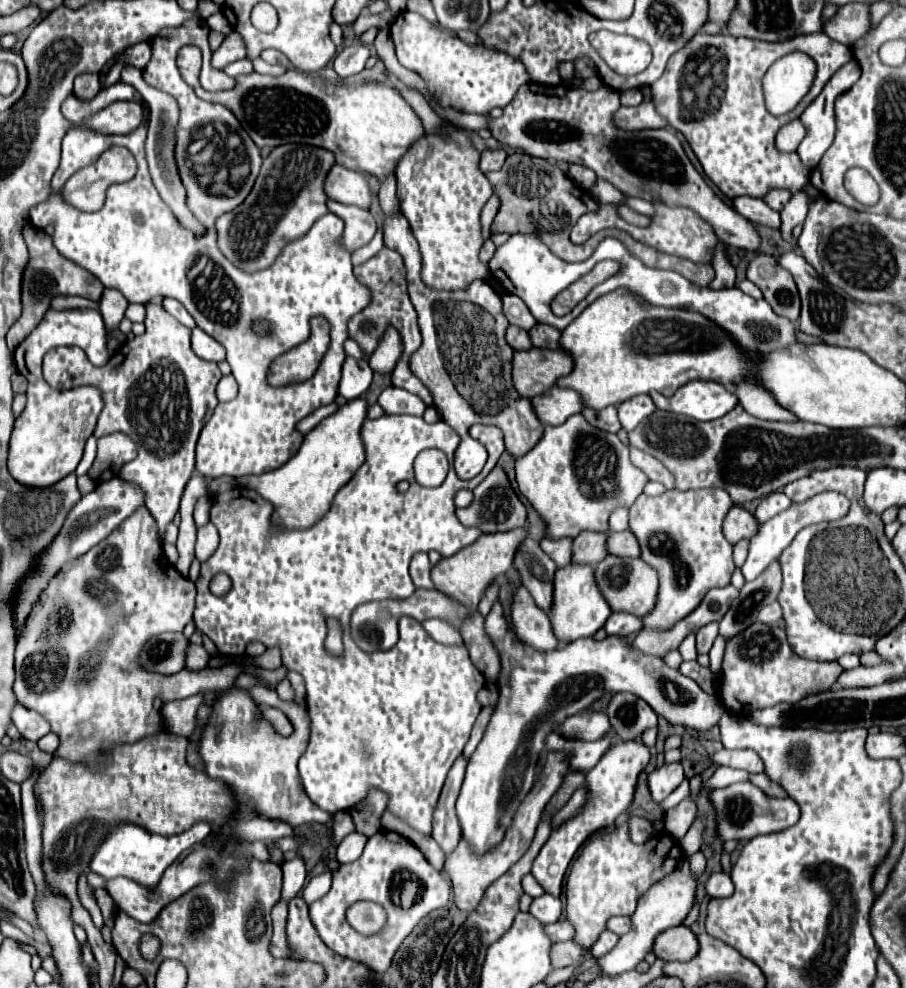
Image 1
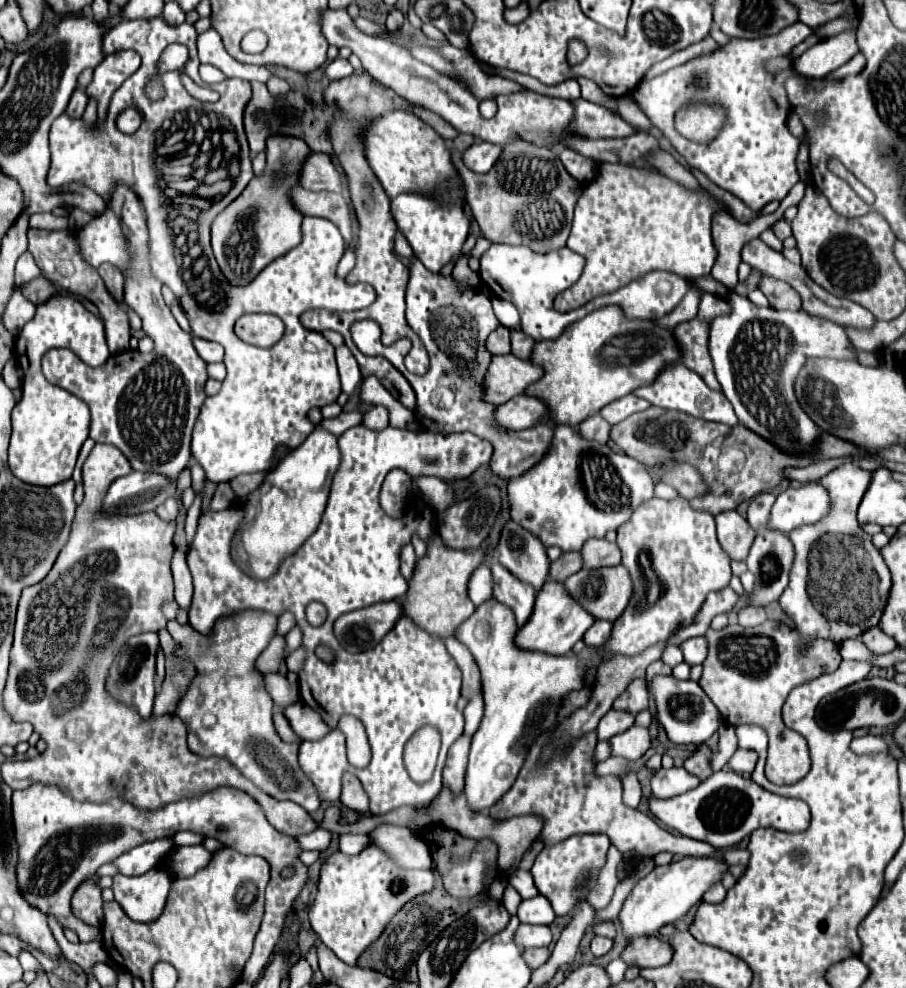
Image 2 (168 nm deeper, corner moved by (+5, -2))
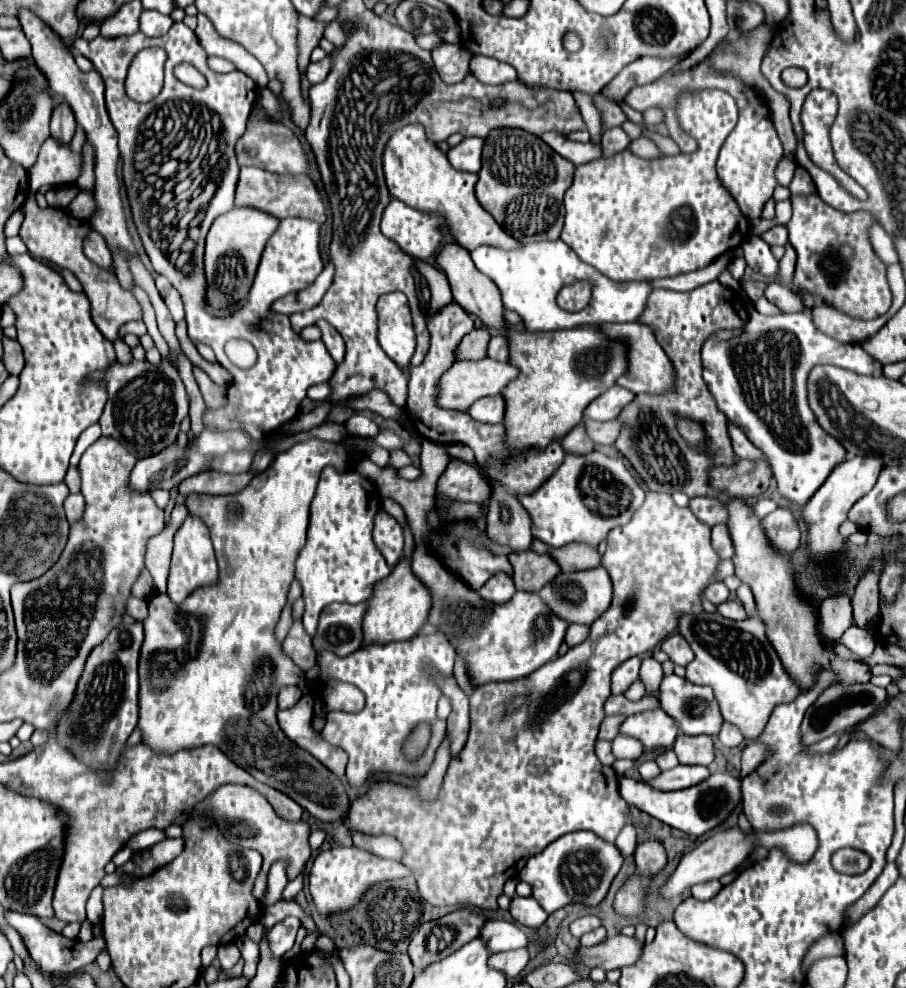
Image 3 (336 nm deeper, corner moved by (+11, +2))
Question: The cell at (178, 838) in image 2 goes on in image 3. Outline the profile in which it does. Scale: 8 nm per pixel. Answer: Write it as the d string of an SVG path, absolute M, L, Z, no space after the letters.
M154 828L154 830L146 830L146 832L140 832L140 834L132 836L132 842L128 844L128 848L132 848L134 852L138 852L138 850L146 850L146 848L150 848L150 846L162 842L164 838L166 838L166 832L164 832L164 830L158 830L158 828Z

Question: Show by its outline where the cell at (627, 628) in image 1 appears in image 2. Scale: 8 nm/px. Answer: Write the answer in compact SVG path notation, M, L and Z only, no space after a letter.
M596 620L596 622L588 628L588 632L584 634L582 640L586 642L586 646L602 646L602 644L608 640L610 632L612 632L612 622Z

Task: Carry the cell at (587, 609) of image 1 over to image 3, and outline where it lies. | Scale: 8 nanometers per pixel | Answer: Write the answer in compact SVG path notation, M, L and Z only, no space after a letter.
M416 548L412 558L414 574L430 588L434 598L428 622L446 634L450 644L456 644L464 652L464 660L476 684L524 678L558 656L558 648L564 642L570 624L550 612L538 594L520 590L508 604L492 606L480 600L464 582L456 580L426 548Z

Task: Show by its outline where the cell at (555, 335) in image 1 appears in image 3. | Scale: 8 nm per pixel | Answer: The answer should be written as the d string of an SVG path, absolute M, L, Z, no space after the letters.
M498 334L490 340L490 346L488 346L488 356L494 358L494 360L500 360L500 362L508 362L508 356L510 356L510 344L506 340L504 334Z

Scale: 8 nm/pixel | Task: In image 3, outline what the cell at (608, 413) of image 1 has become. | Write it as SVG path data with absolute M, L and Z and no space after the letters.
M580 422L578 426L574 426L564 438L562 438L562 448L566 452L574 452L574 454L580 454L580 452L590 452L594 448L594 442L592 438L588 436L586 428L584 428L584 422Z

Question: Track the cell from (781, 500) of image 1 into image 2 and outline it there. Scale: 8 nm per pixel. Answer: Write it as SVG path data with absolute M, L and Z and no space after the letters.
M758 494L756 498L752 498L750 506L748 506L748 524L754 528L754 530L760 530L768 524L770 520L770 508L774 504L776 496L774 494Z

